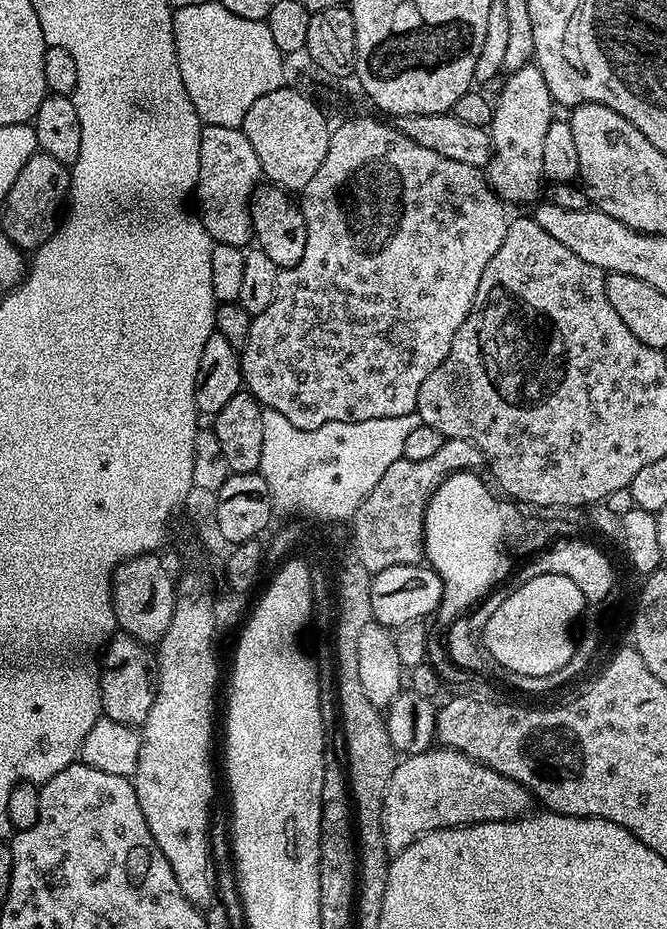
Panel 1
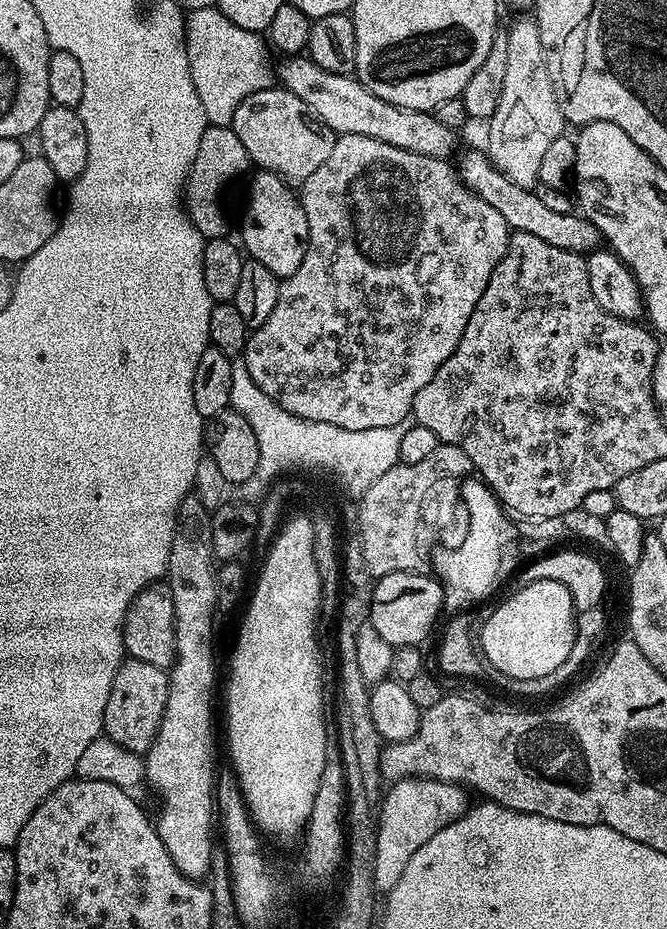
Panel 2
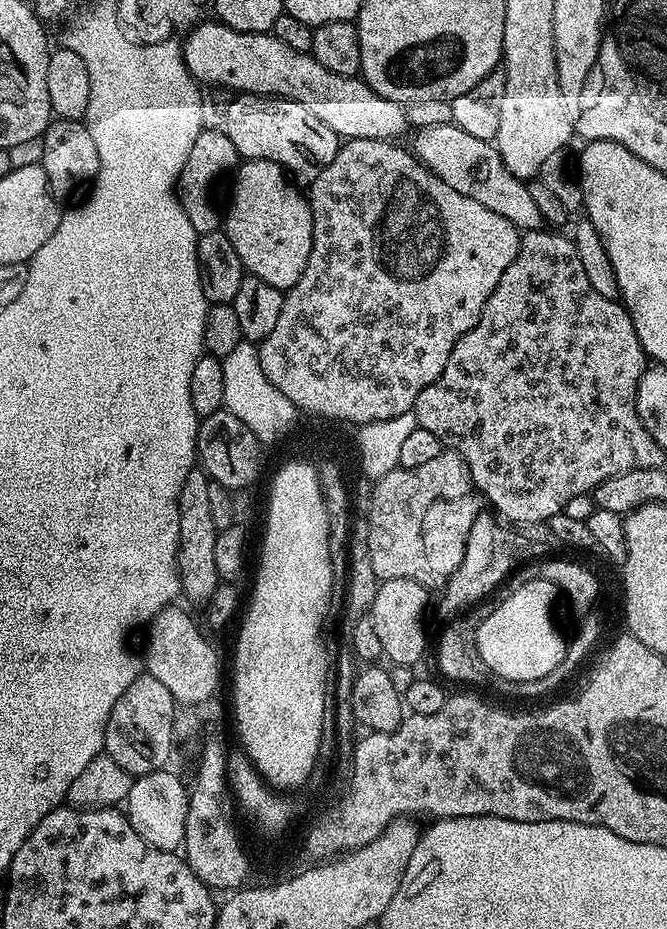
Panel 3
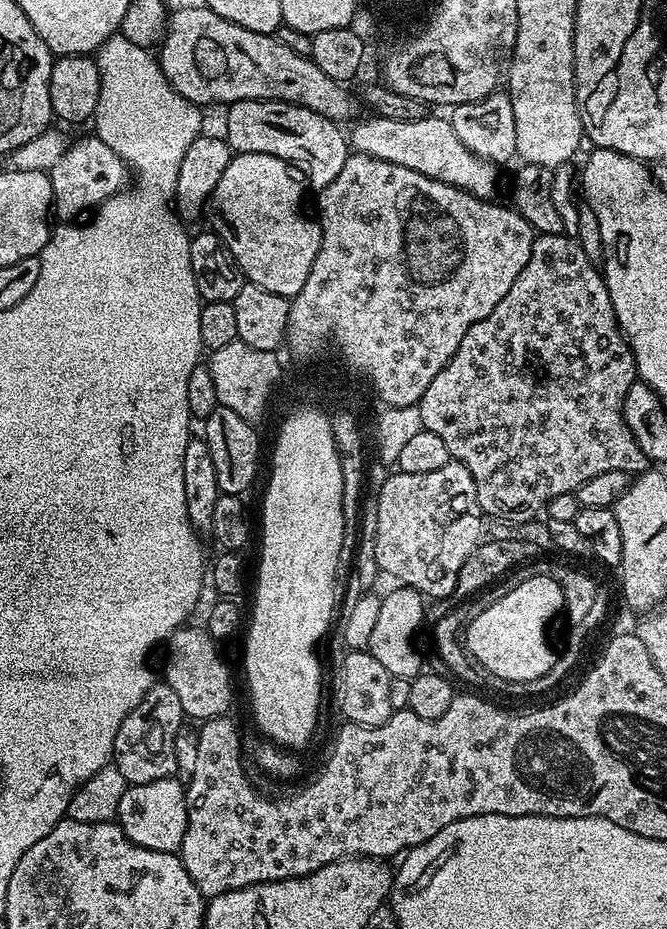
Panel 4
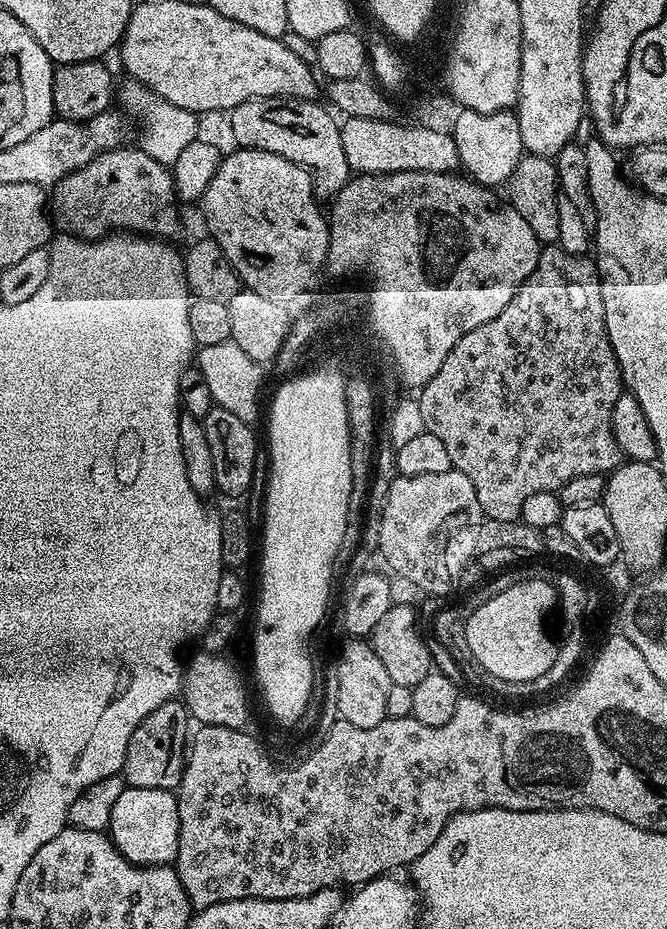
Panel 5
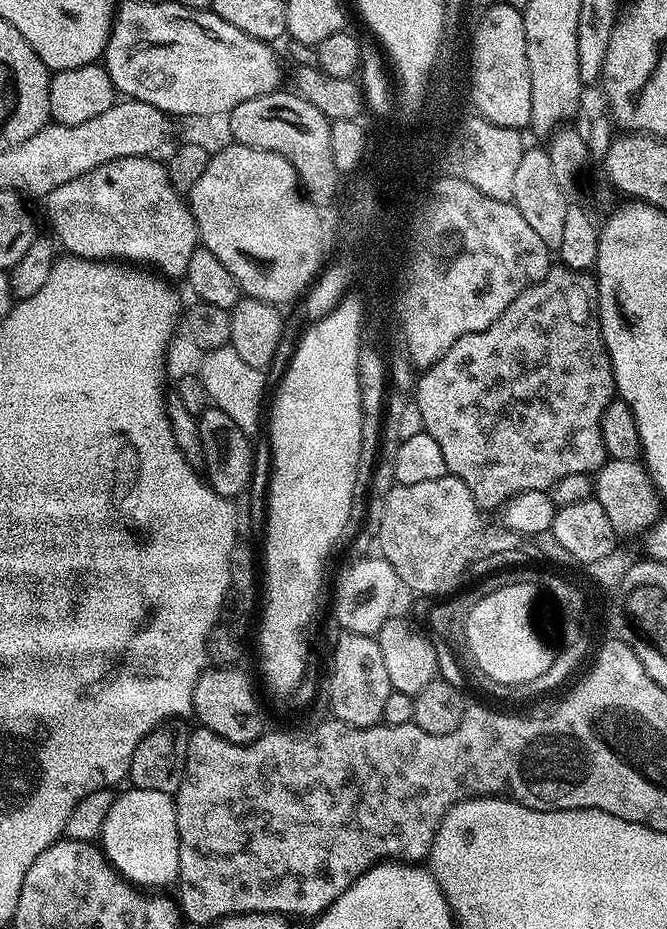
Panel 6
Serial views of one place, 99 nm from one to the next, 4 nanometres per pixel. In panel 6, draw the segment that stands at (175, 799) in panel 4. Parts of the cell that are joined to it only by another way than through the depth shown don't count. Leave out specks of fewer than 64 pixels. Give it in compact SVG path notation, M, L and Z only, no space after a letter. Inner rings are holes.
M129 787L128 792L120 792L106 822L100 831L99 843L108 858L108 863L128 881L144 890L162 890L167 884L175 885L180 878L180 839L178 838L178 818L176 801L169 793L158 790L142 790Z

